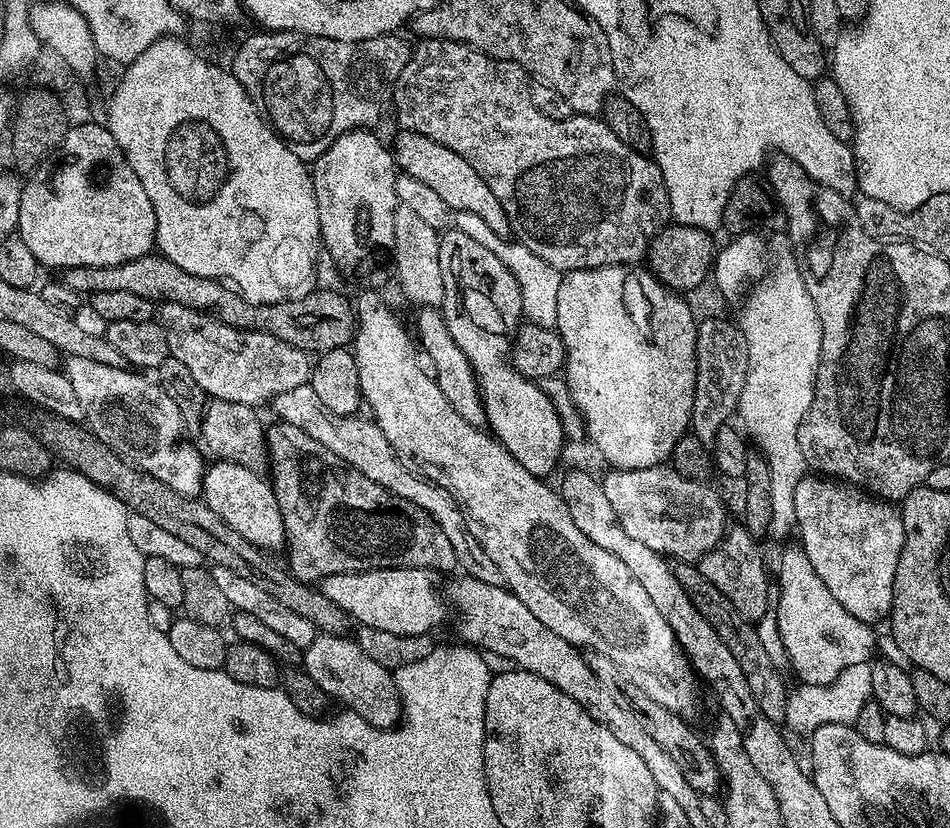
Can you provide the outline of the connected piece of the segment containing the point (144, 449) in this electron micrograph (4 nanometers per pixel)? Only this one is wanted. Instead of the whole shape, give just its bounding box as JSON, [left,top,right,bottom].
[62,356,206,497]

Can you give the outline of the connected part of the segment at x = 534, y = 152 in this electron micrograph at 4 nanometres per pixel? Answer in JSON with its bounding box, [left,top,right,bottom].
[390,39,672,274]

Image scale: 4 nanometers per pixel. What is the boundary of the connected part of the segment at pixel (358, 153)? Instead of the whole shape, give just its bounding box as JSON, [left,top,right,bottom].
[310,130,398,280]

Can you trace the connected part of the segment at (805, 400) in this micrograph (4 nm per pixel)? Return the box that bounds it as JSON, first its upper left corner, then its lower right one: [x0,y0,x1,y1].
[738,234,822,540]

